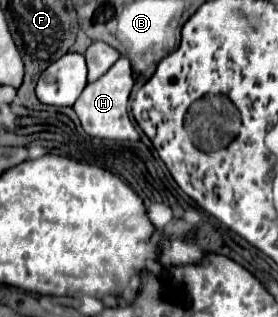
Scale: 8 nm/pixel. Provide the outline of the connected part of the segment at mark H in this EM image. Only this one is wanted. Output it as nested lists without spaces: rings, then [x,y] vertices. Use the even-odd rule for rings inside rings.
[[[119,58],[105,76],[101,76],[97,82],[87,84],[81,96],[77,98],[73,110],[77,112],[83,130],[91,138],[99,138],[99,140],[139,140],[139,132],[131,124],[127,114],[127,100],[131,90],[133,90],[131,64],[127,58]]]

